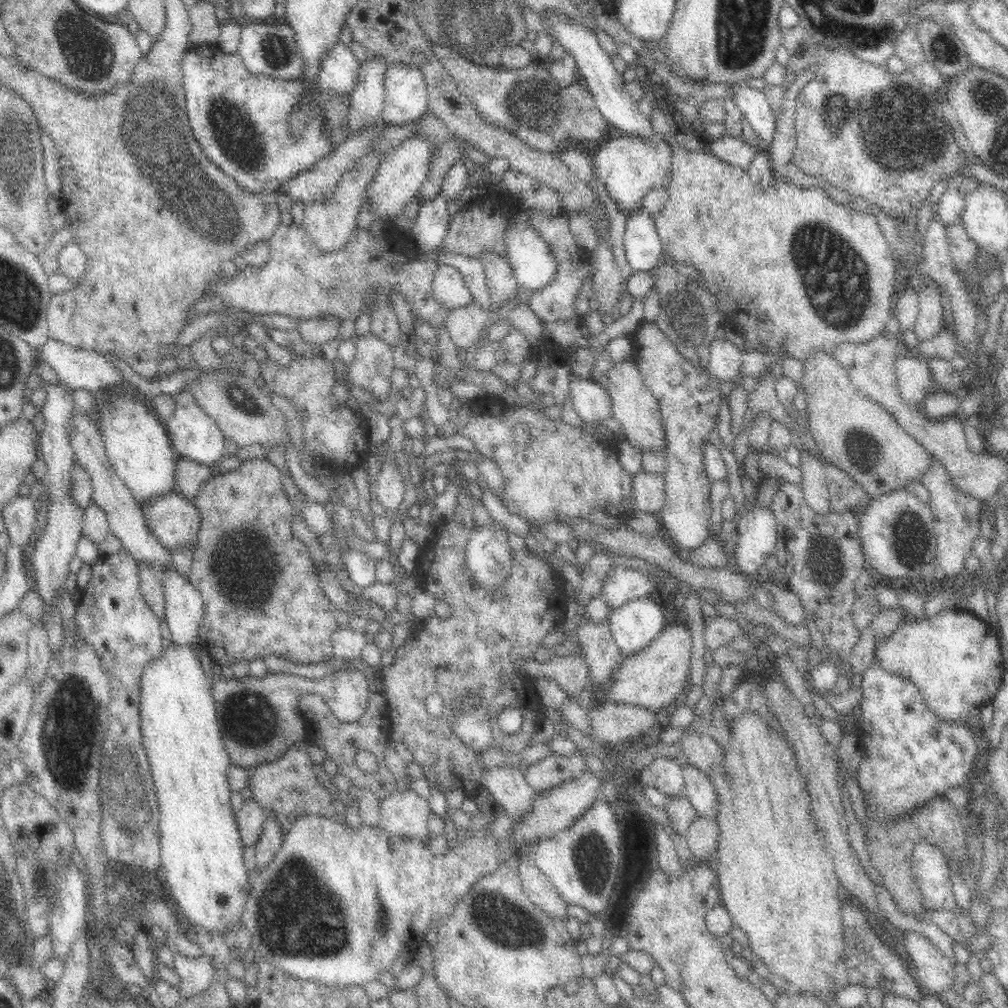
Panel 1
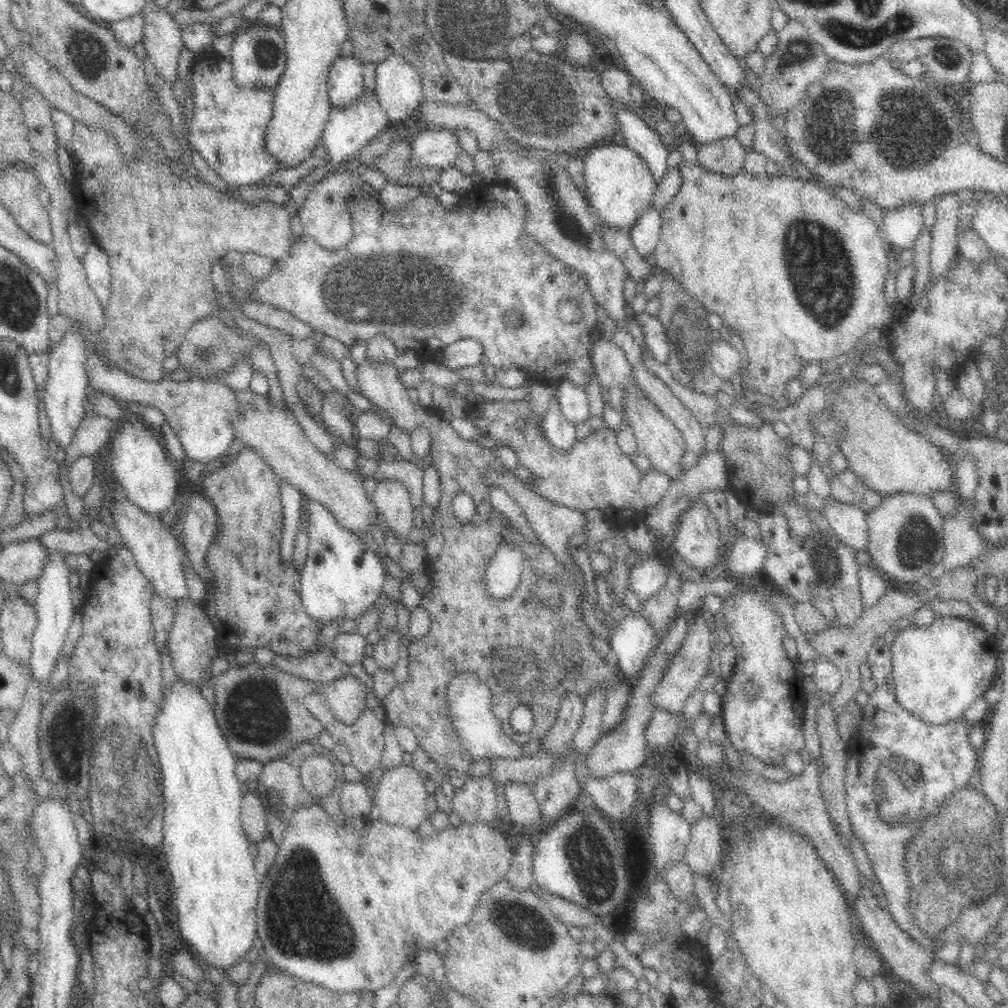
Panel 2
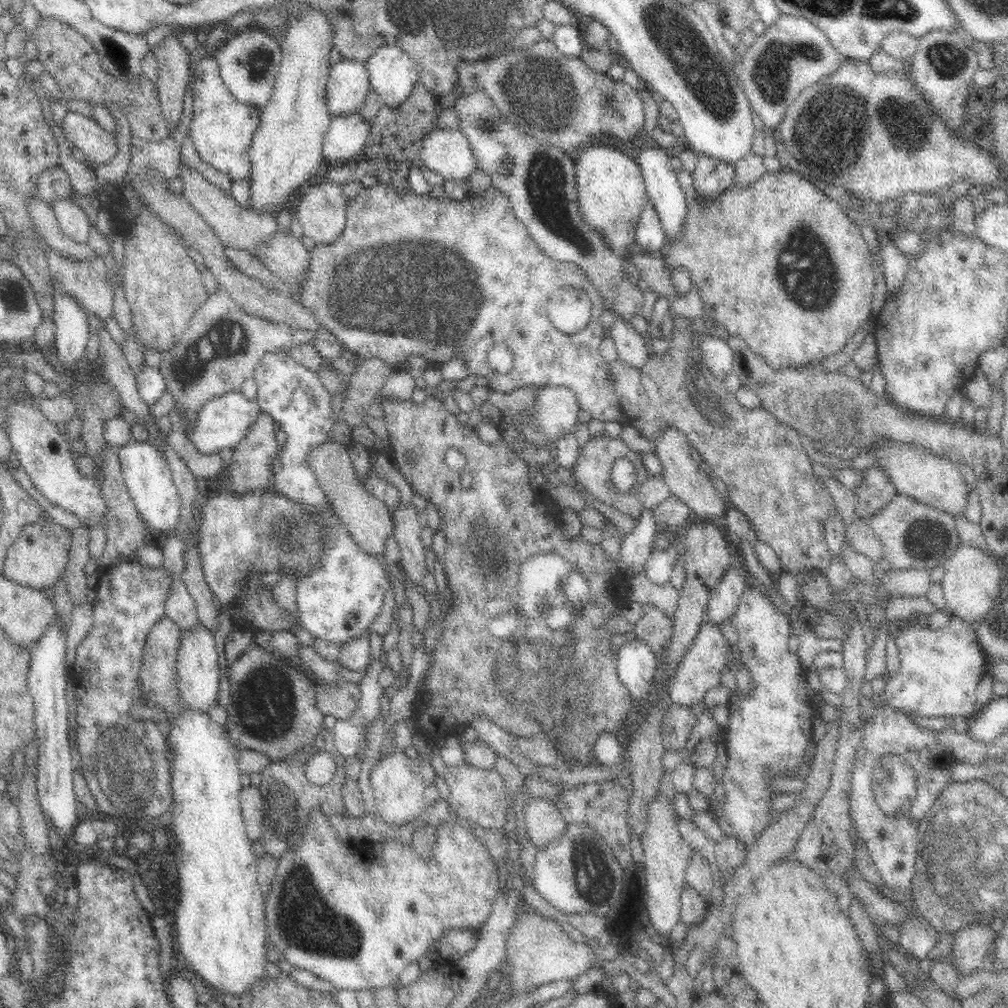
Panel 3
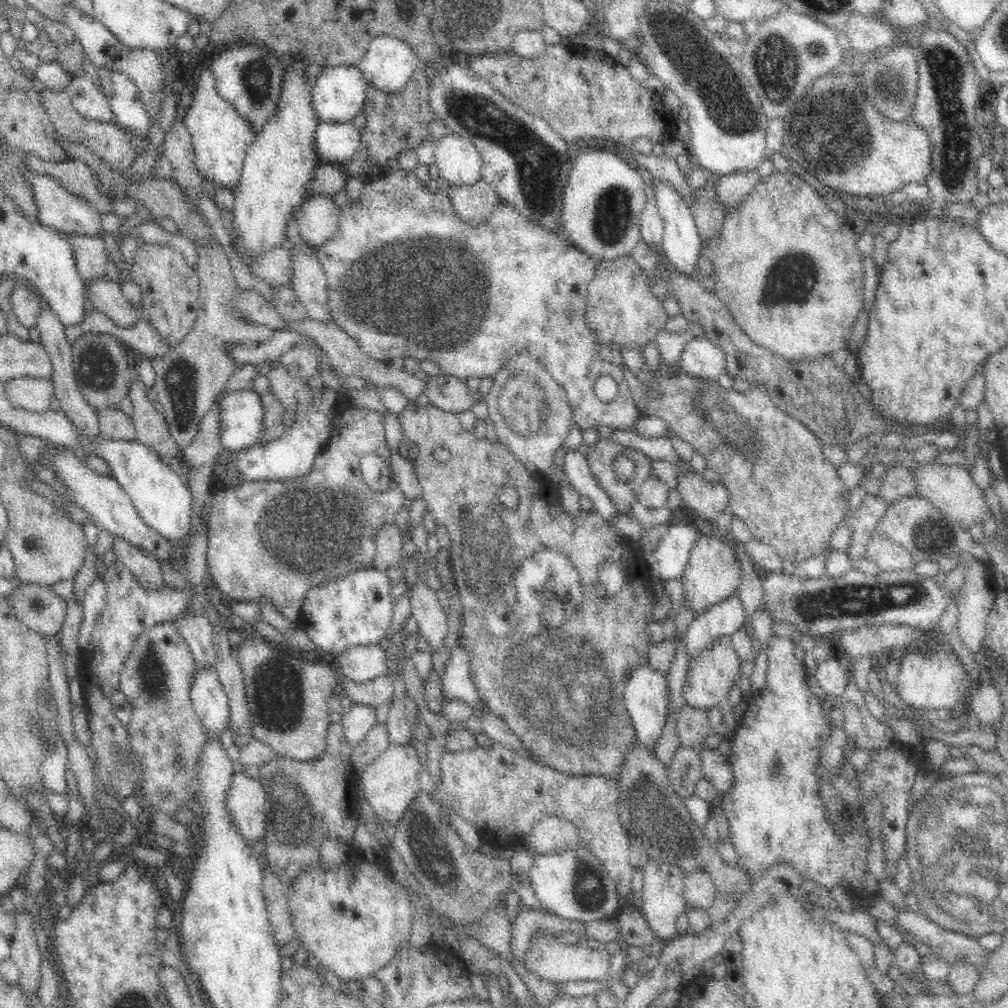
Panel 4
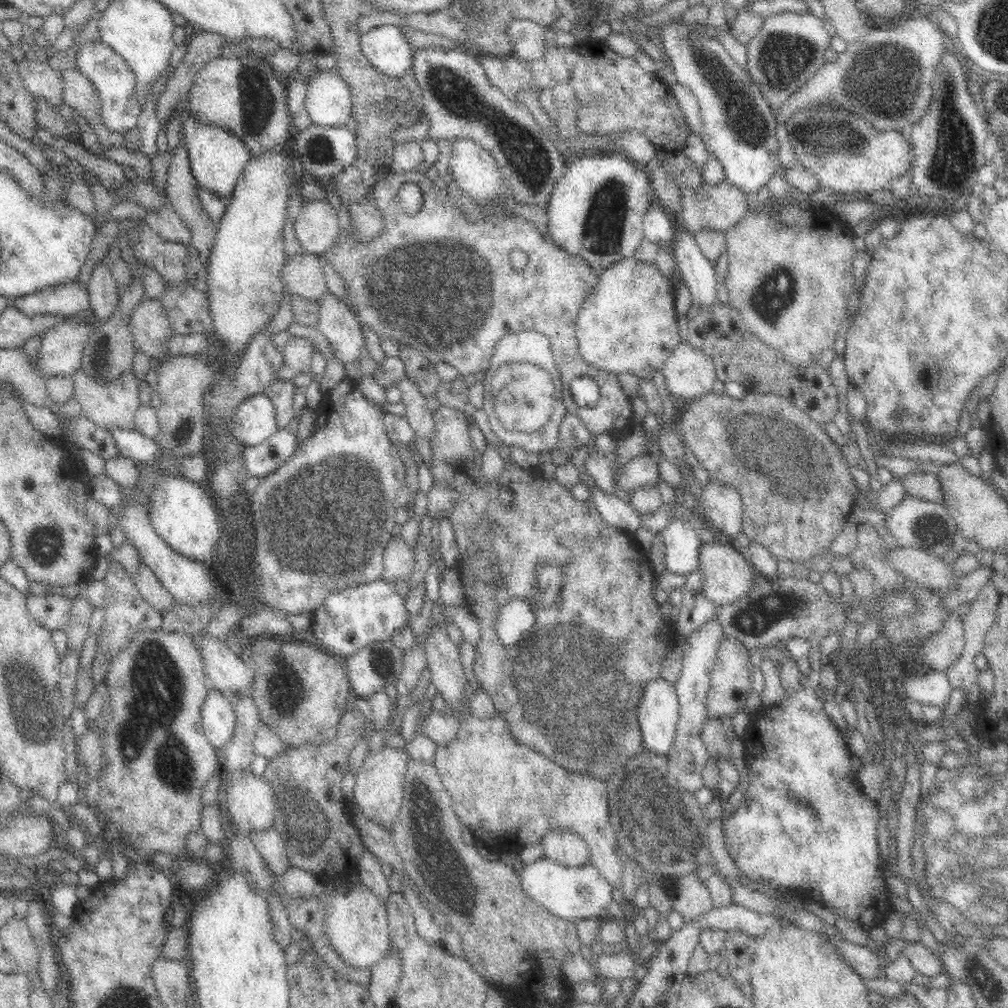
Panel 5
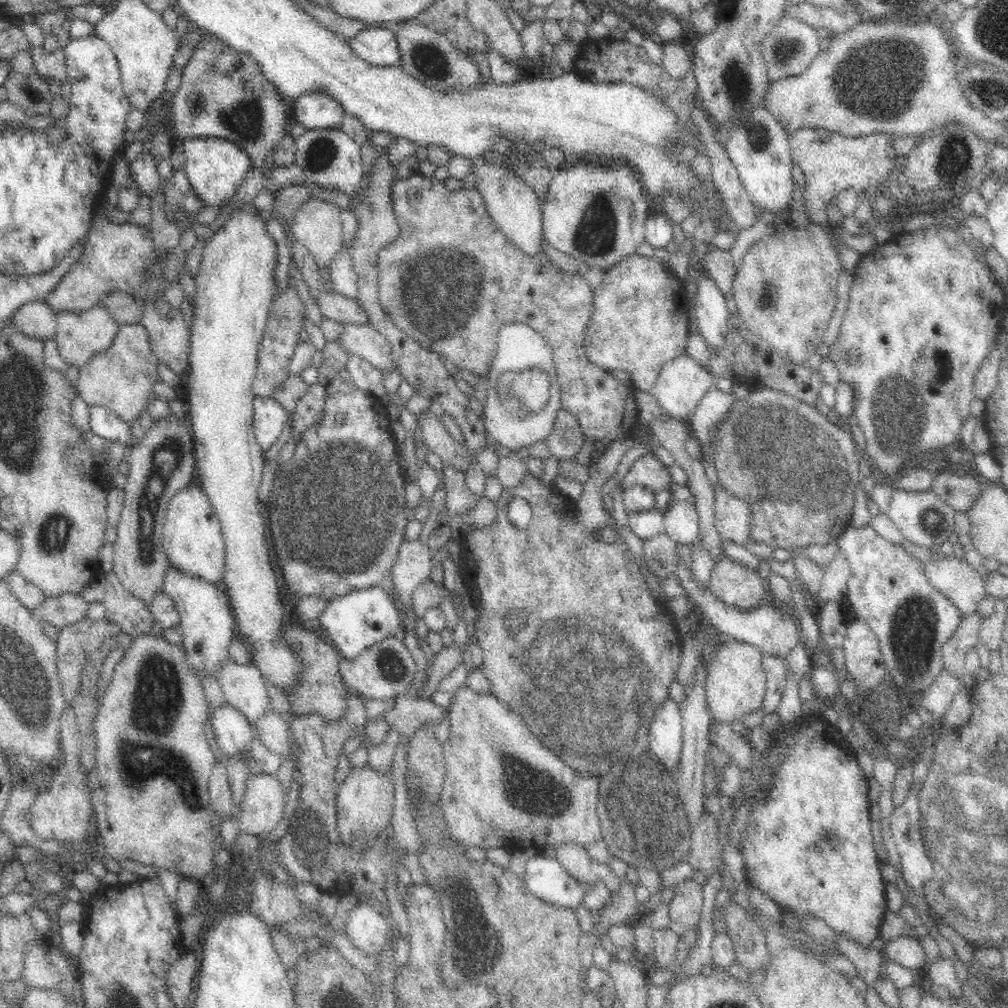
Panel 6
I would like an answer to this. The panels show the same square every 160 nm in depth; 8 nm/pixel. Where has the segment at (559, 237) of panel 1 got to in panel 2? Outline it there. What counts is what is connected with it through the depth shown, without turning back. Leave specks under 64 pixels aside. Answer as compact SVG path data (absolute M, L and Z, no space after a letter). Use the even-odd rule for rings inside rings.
M490 186L486 190L472 190L470 194L470 204L462 204L458 206L455 204L450 208L442 207L438 198L432 195L422 194L415 198L412 202L403 205L402 210L390 209L382 206L379 197L372 197L365 194L361 199L356 199L350 202L353 233L351 240L346 246L329 251L322 248L314 242L314 239L308 235L293 235L290 236L290 252L282 258L278 258L268 272L268 276L258 280L252 288L250 288L250 299L257 303L264 304L268 307L284 310L294 318L304 321L304 324L313 328L316 332L321 333L326 337L332 337L344 344L352 345L357 339L370 340L372 336L376 336L378 332L383 332L391 341L394 342L398 352L413 351L419 358L425 361L433 361L440 357L442 348L446 348L449 344L455 343L464 338L473 338L477 342L481 342L483 346L483 357L487 364L490 364L494 369L506 370L511 367L524 369L526 373L534 372L534 374L544 374L548 378L559 378L562 380L570 380L576 385L584 385L590 381L591 376L595 372L593 363L591 362L590 348L592 343L599 338L598 325L600 322L597 319L599 312L601 312L598 302L593 297L590 290L587 278L580 274L575 268L569 264L562 262L559 258L554 258L549 250L540 244L529 232L525 225L525 218L527 215L527 204L521 192L511 186ZM576 301L579 303L582 316L573 322L573 320L564 320L558 315L558 308L562 303L571 303ZM508 310L519 310L523 316L523 325L517 329L514 327L506 327L502 320L502 316Z

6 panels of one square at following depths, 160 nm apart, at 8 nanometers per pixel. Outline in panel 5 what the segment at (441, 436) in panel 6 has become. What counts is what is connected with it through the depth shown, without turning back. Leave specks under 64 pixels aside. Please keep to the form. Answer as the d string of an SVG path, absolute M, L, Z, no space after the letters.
M404 376L396 381L391 381L384 388L398 388L401 393L401 404L405 407L405 418L416 433L416 437L426 439L434 432L432 413L425 404L425 397L420 391L420 386L412 379Z

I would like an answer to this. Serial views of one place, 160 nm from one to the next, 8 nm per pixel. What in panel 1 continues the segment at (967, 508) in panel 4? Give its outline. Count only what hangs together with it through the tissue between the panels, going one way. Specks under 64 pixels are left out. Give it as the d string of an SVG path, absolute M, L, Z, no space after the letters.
M815 351L801 362L803 374L796 383L797 391L804 390L807 429L824 460L847 472L867 493L870 498L878 497L898 489L904 489L908 480L920 481L920 476L928 470L927 451L913 440L896 420L876 402L864 397L853 385L832 355L824 351Z

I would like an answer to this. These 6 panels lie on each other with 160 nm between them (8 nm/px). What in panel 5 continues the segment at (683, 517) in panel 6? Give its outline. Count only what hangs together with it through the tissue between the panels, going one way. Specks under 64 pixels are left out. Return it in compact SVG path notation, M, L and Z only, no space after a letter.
M672 520L661 532L662 567L686 576L696 569L701 540L688 520Z

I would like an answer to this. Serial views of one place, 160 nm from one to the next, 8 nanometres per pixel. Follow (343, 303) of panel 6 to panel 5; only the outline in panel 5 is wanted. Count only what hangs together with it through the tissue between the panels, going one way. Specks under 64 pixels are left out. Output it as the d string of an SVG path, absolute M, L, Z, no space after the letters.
M310 253L285 254L280 270L282 290L302 298L318 300L327 290L322 266Z

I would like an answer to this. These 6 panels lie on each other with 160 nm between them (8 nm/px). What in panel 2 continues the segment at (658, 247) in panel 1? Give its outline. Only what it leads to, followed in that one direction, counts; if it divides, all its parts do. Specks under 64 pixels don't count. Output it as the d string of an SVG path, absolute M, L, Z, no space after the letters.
M654 207L646 208L632 228L629 228L630 238L638 255L646 261L652 261L661 233L662 219L660 211Z

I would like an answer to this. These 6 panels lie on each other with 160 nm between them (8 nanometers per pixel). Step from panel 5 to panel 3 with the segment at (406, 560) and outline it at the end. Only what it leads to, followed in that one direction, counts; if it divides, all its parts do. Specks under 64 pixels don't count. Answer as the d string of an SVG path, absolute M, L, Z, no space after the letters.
M334 443L320 444L308 452L306 465L314 473L316 483L325 495L335 516L340 519L356 544L372 556L382 554L384 540L392 537L392 521L387 505L372 496L368 492L368 488L363 485L362 479L356 474L352 466L348 448Z

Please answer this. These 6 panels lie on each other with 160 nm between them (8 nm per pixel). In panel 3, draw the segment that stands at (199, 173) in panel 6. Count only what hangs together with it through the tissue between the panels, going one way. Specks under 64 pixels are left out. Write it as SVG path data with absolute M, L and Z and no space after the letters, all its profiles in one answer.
M202 58L195 66L192 92L194 117L189 134L200 158L205 164L226 174L232 182L249 179L252 172L249 150L259 127L261 110L232 96L214 58Z

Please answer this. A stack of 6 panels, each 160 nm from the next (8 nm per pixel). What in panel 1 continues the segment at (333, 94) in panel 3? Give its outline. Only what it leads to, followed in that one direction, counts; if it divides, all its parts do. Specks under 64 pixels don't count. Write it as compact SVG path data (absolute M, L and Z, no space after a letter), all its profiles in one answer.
M338 39L320 60L317 78L319 88L328 94L351 92L359 70L360 63L354 58L348 44Z

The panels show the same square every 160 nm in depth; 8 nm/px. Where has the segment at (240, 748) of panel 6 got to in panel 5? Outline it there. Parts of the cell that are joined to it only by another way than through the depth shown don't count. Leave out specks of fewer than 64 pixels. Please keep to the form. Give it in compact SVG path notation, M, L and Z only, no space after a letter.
M208 685L204 702L200 706L200 722L210 744L221 751L232 738L235 728L232 700Z

